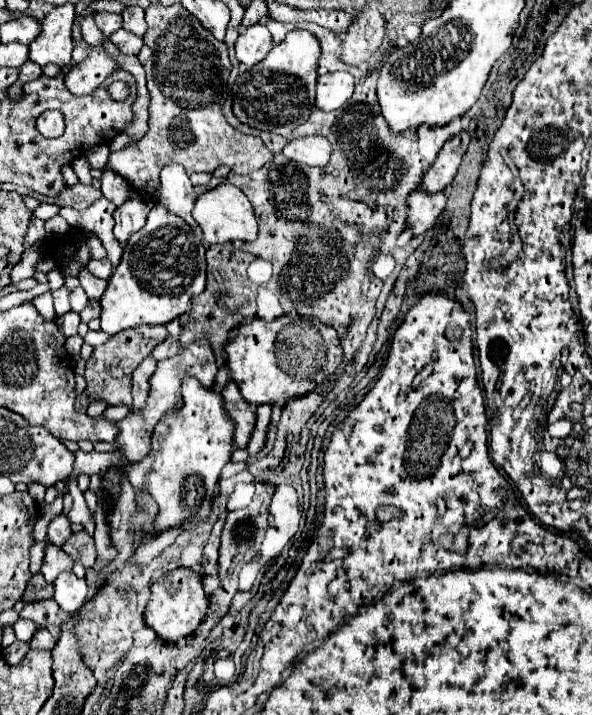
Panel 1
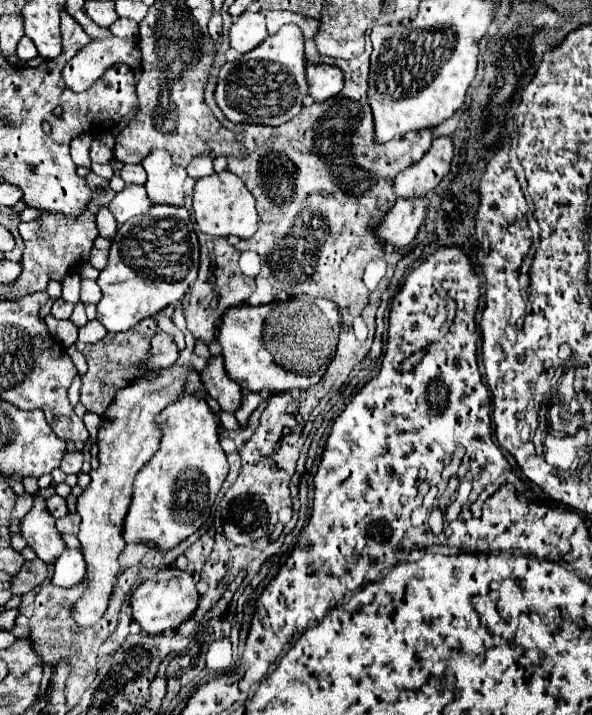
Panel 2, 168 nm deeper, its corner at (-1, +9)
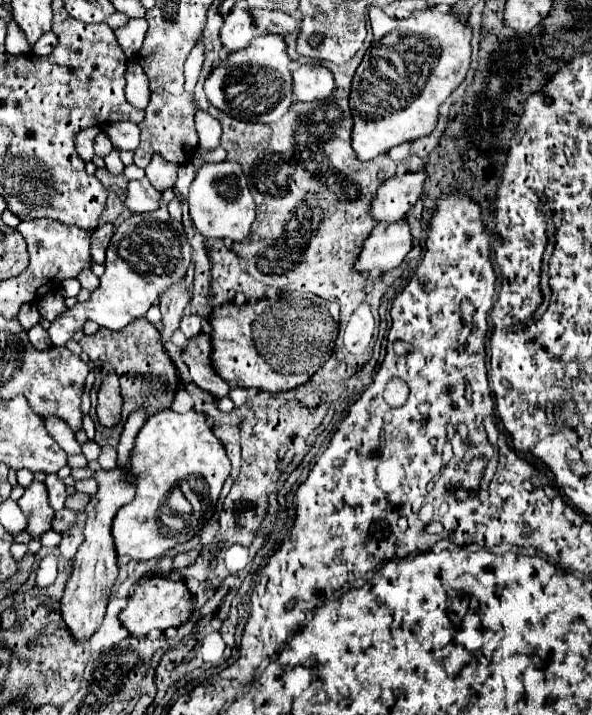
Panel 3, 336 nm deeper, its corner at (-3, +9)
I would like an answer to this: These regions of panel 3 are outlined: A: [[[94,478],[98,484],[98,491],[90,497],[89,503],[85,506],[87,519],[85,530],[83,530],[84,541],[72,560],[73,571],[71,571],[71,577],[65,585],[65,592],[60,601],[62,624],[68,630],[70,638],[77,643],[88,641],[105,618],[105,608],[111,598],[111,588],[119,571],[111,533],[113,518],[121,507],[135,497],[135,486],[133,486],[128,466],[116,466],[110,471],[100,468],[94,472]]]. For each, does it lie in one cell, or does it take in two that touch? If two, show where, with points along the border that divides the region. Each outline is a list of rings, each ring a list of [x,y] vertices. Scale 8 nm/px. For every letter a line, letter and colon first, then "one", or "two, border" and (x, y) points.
A: one

